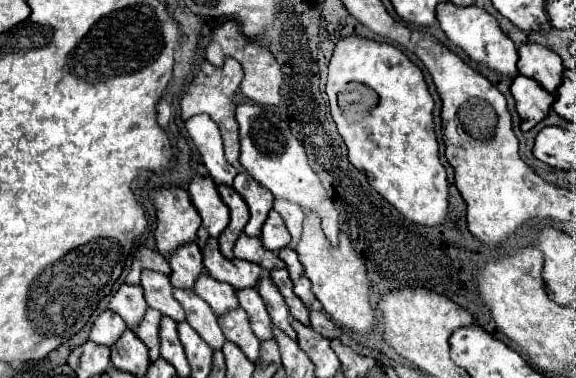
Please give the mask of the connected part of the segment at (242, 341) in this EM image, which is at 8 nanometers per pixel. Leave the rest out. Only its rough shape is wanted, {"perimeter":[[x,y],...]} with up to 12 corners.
{"perimeter":[[241,308],[221,316],[219,326],[251,362],[259,360],[261,340]]}

